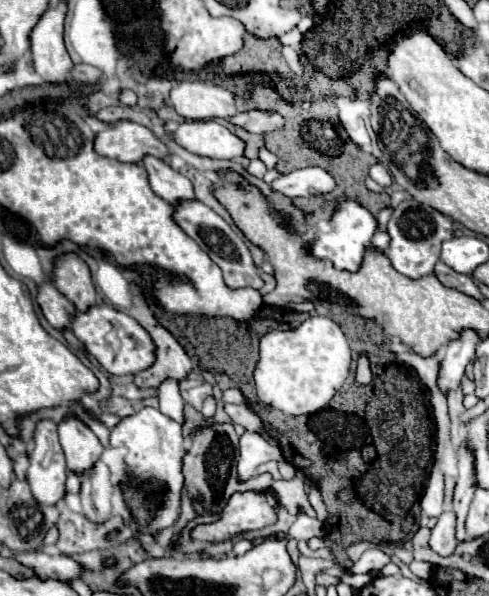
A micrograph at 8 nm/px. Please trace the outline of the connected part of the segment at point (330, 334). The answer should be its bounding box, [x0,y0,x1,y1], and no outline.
[254,316,352,416]

